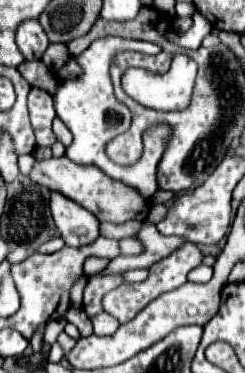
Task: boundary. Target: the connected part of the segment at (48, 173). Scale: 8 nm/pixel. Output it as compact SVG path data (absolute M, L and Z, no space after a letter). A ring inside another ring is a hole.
M52 157L48 161L36 161L36 165L30 173L30 179L36 183L42 183L44 187L48 187L56 193L66 195L68 199L76 201L78 205L82 205L90 213L94 213L100 221L108 221L108 223L126 223L130 219L146 219L148 211L152 207L152 201L144 199L136 187L110 179L96 165L76 165L68 157L58 157L58 159Z

